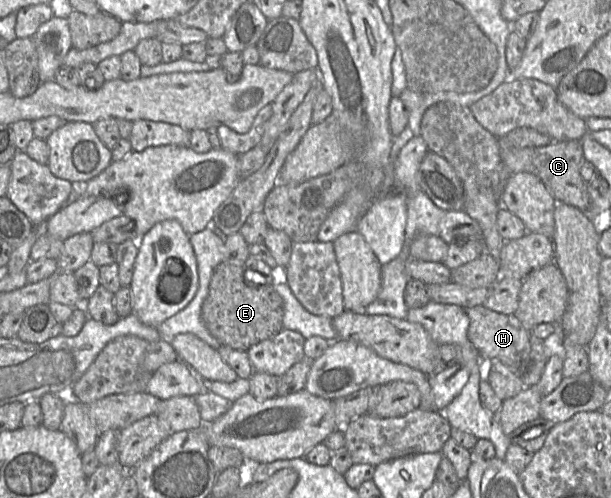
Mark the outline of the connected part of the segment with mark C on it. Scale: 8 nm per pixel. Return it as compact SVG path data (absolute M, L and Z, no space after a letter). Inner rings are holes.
M581 140L553 142L542 147L523 149L500 147L500 157L511 174L528 172L540 178L557 202L572 205L582 211L589 208L589 185L580 175L581 163L584 161Z

